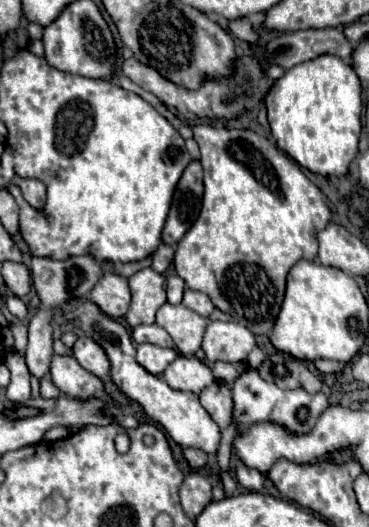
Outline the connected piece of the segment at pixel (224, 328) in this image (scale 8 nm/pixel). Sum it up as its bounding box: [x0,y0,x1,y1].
[202,322,254,362]

